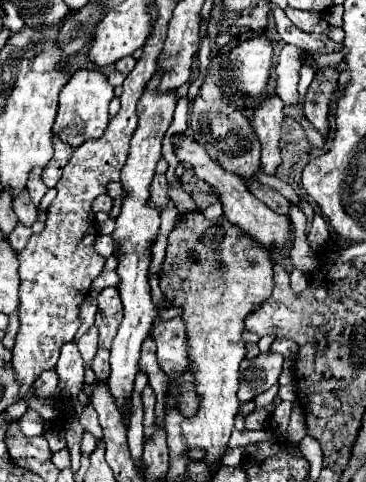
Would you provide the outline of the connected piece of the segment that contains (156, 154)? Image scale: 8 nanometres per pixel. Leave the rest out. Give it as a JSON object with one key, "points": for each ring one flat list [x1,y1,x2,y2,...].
{"points":[[151,78,151,82,147,84,147,88,137,104,139,126,131,140,127,164,121,170,121,184,123,184,127,196,123,198,123,208,121,208,121,214,117,218,117,226,113,232,113,238,121,242,121,246,117,250,117,256,119,256,117,272,121,276,121,284,117,288,119,288,121,300,123,300,123,322,117,330,113,344,111,344,111,376,109,376,107,386,115,398,115,406,119,408,121,416,125,418,125,426,129,426,129,418,131,418,131,394,133,394,133,386,135,386,135,376,139,374,141,344,145,342,153,320,157,316,160,316,162,320,169,320,182,313,182,310,177,307,171,307,168,312,157,312,157,308,151,300,151,292,149,292,151,246,153,246,153,238,157,236,159,224,161,224,159,210,153,210,147,206,149,184,155,174,155,164,161,158,161,142,163,142,163,136,165,136,171,120,173,120,173,110,175,110,175,92,159,94,157,82,159,82,157,78]]}

